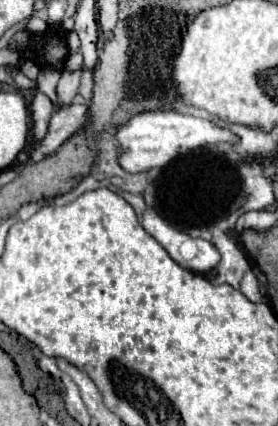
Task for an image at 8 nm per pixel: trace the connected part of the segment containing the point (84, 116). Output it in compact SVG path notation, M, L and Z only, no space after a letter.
M70 104L62 106L60 110L54 110L48 134L40 144L42 152L46 156L56 152L66 140L70 140L74 134L86 128L86 124L88 124L88 104Z

